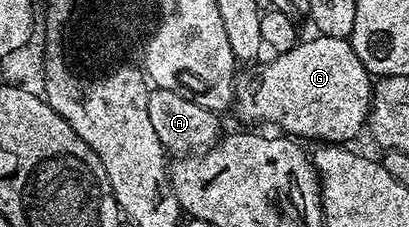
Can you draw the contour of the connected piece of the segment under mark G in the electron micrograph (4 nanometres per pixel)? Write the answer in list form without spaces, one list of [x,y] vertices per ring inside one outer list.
[[[320,33],[314,36],[314,39],[302,38],[291,50],[272,56],[273,60],[262,69],[257,79],[257,88],[242,99],[240,96],[241,115],[249,123],[278,123],[285,130],[282,132],[289,137],[345,145],[350,142],[348,139],[355,138],[366,126],[369,108],[373,105],[374,80],[363,61],[359,61],[348,39],[327,37]]]

